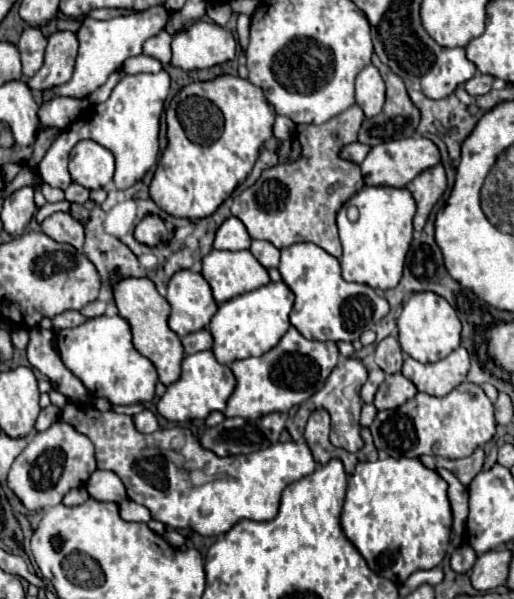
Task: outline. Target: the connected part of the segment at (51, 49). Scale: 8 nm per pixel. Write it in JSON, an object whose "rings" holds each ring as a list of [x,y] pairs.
{"rings":[[[55,32],[49,38],[43,68],[27,80],[27,86],[33,92],[43,92],[59,84],[65,84],[73,74],[77,48],[79,42],[73,32]]]}

